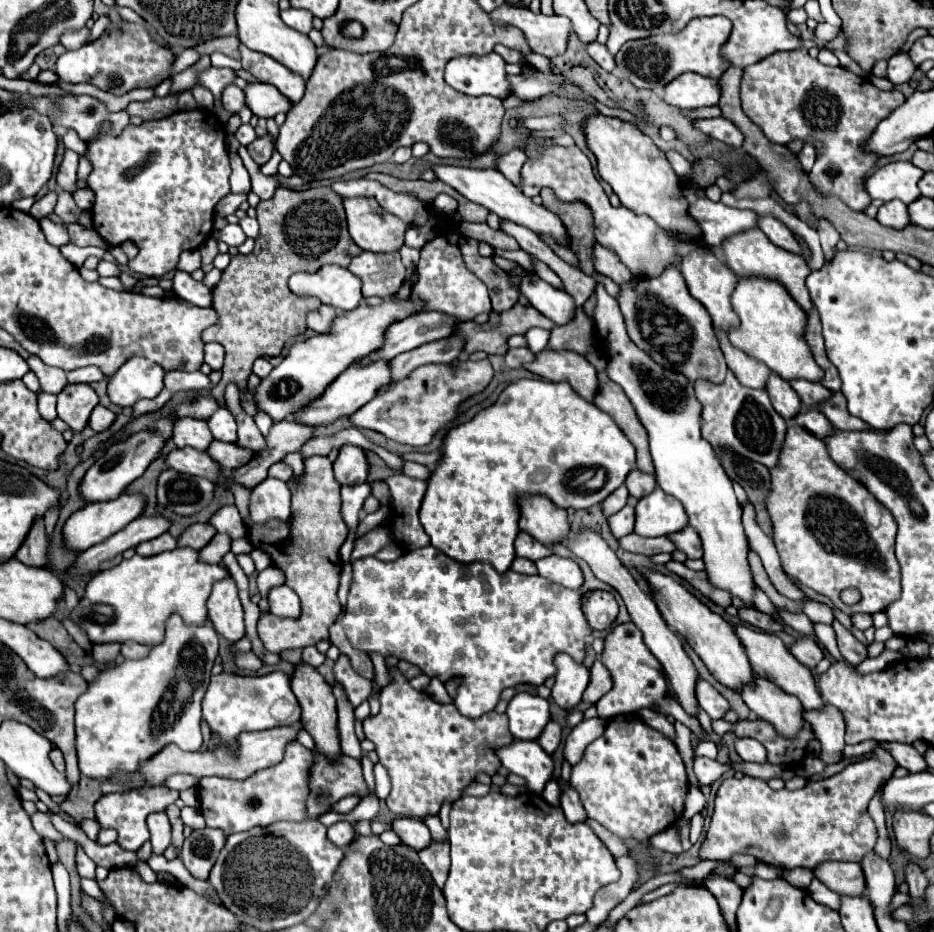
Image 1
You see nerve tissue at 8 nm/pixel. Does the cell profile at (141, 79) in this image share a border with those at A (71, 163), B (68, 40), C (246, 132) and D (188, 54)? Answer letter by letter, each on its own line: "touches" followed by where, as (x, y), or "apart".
A: apart
B: touches (78, 47)
C: apart
D: touches (173, 63)

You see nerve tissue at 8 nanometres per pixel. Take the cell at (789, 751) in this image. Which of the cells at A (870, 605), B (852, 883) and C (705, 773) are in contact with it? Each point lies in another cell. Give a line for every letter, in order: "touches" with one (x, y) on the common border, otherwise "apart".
A: apart
B: apart
C: apart

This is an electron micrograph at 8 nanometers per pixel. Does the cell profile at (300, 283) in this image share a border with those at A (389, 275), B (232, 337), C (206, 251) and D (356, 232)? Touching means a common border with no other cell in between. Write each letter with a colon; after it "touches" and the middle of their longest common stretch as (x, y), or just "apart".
A: touches (359, 279)
B: touches (311, 272)
C: apart
D: apart

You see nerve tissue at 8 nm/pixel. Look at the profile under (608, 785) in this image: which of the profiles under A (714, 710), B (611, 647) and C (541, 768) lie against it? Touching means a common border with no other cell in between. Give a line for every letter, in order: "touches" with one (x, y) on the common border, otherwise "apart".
A: apart
B: touches (621, 714)
C: apart

